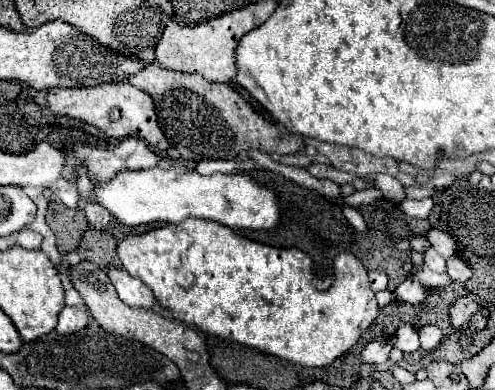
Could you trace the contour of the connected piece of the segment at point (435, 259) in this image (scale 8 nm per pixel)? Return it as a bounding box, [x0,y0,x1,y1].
[426,248,446,273]

